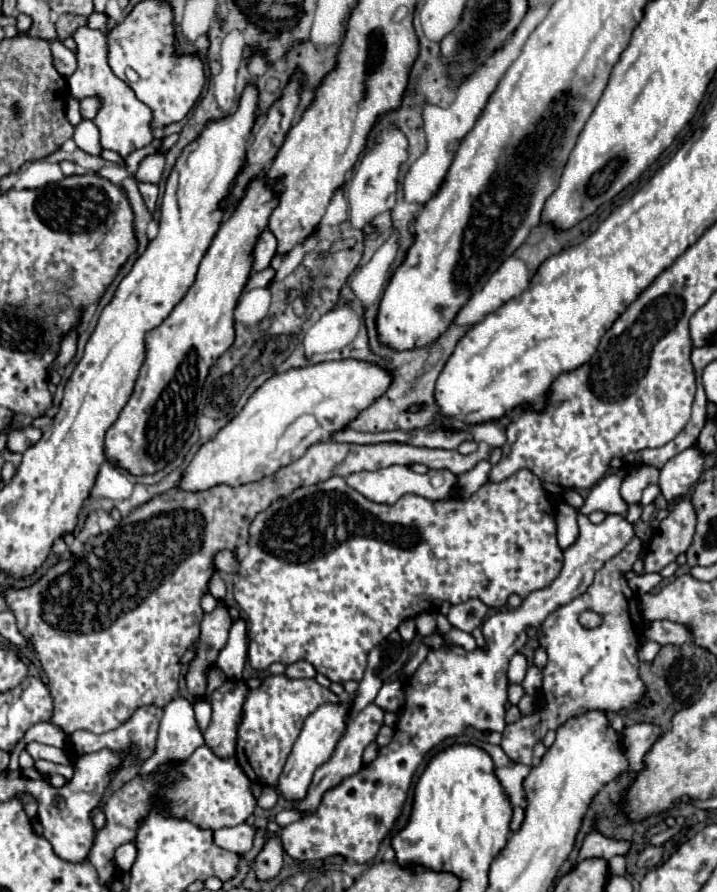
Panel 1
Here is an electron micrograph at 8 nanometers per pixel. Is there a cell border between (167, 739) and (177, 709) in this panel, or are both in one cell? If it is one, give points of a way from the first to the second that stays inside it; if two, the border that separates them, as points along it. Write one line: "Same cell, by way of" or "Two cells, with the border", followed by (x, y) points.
Same cell, by way of (162, 734)

